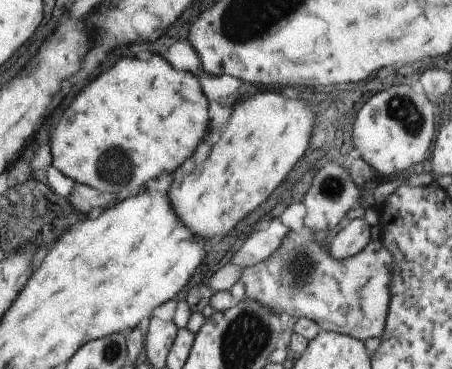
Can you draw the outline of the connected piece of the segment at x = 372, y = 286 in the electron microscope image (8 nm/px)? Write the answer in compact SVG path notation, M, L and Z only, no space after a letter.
M309 230L301 232L291 231L286 240L283 241L282 247L279 248L279 250L270 259L267 259L265 262L262 262L257 266L249 267L248 269L243 270L239 281L245 285L245 296L265 303L268 307L271 307L276 313L279 313L284 318L293 316L296 318L305 317L309 320L313 320L313 322L318 324L321 331L333 331L334 333L349 335L353 338L361 339L363 342L366 338L377 338L383 330L385 324L385 313L389 304L388 278L390 277L390 274L388 268L392 263L392 258L388 253L388 250L384 247L380 240L369 240L357 254L343 260L336 261L326 251L326 249L319 246L320 242L313 242L313 240L309 238L308 235L310 234L311 232L309 232Z

